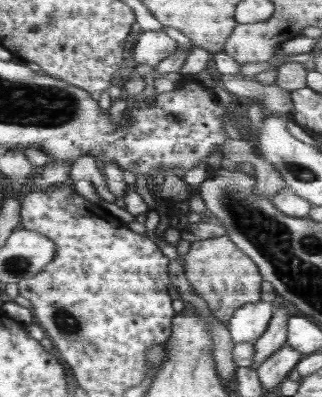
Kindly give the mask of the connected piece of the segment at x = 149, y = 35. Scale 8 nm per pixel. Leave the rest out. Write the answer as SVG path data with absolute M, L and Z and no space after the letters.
M142 31L135 47L131 49L130 56L133 57L135 66L149 64L155 66L167 56L175 52L178 44L165 32Z

